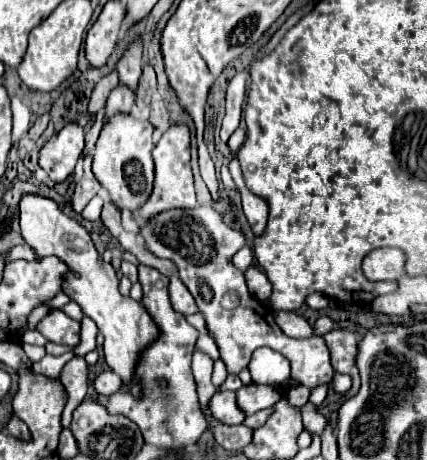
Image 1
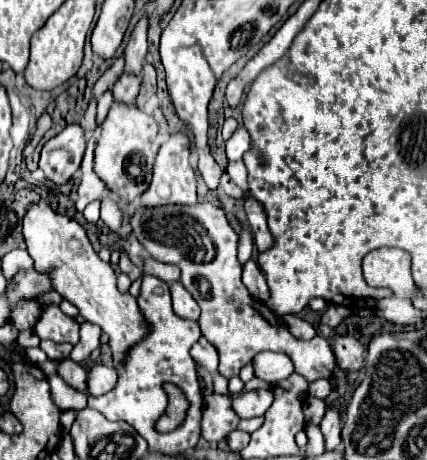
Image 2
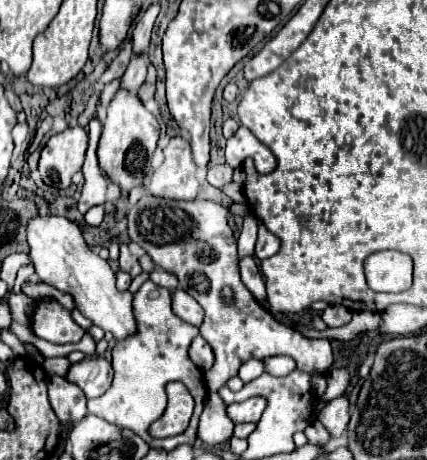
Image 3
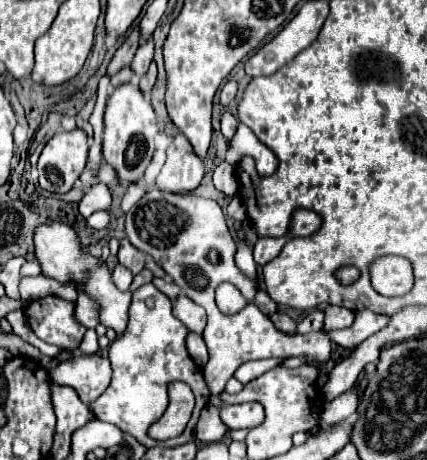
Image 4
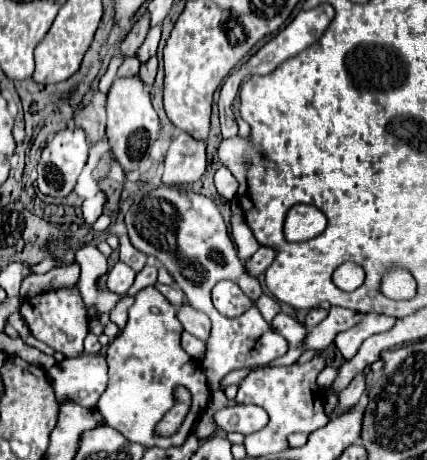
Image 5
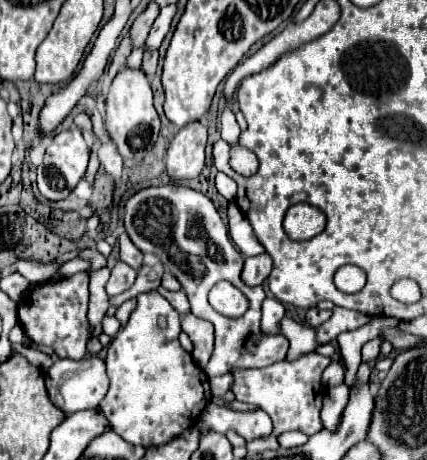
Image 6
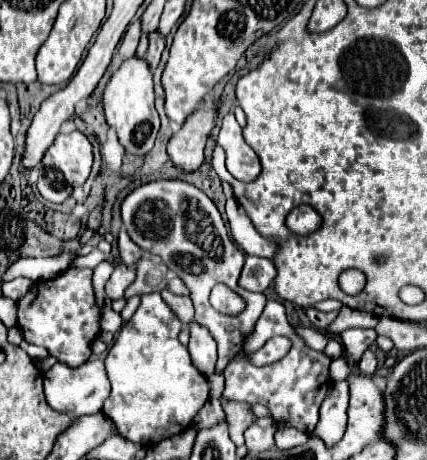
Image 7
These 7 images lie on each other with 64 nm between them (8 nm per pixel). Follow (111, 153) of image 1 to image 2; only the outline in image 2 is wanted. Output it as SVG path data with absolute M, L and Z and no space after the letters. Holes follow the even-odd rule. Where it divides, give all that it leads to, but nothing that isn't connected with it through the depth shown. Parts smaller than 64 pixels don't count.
M114 102L100 128L102 132L94 152L94 172L106 182L110 190L118 192L122 198L138 198L148 188L152 178L152 144L158 134L158 122L152 116L144 114L136 104Z

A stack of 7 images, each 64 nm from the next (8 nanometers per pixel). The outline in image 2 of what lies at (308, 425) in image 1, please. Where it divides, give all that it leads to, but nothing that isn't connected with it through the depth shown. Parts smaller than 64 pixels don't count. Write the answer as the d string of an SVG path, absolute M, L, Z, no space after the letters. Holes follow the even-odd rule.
M309 396L304 402L303 410L307 425L320 425L326 411L326 404L321 399Z

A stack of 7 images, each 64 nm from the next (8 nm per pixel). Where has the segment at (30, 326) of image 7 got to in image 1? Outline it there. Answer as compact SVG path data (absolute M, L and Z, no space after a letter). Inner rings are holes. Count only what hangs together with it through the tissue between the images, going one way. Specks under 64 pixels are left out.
M50 310L44 320L38 322L36 330L50 342L76 346L80 342L80 322L68 318L62 310Z

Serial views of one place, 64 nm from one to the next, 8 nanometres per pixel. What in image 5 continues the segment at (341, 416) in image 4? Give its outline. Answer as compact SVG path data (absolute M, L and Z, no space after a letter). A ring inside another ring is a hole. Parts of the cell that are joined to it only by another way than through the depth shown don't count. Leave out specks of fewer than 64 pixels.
M358 372L356 374L356 380L352 380L352 384L340 392L340 406L338 406L338 414L340 412L346 412L352 404L356 404L360 400L360 396L364 394L366 390L366 374L364 372Z

